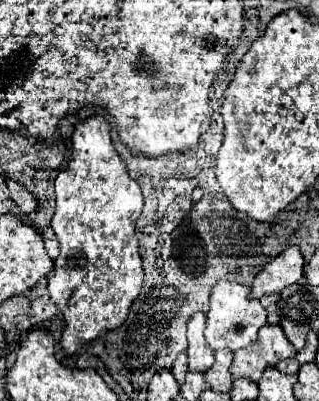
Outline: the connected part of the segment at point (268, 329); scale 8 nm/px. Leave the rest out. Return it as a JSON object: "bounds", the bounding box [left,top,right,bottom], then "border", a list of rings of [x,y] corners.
{"bounds":[231,324,295,382],"border":[[[265,324],[259,330],[257,342],[235,352],[231,374],[235,378],[243,376],[257,382],[265,366],[275,366],[275,362],[283,358],[291,358],[291,354],[295,354],[295,348],[291,346],[291,342],[287,342],[281,326]]]}

